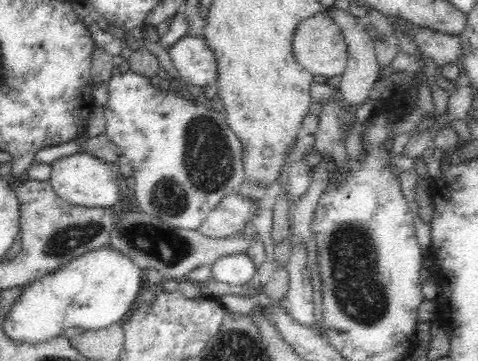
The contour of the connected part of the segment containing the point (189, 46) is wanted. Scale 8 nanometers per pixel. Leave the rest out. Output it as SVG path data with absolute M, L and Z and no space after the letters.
M184 36L167 48L174 66L180 73L180 82L185 86L192 84L200 88L217 81L217 62L204 36Z

